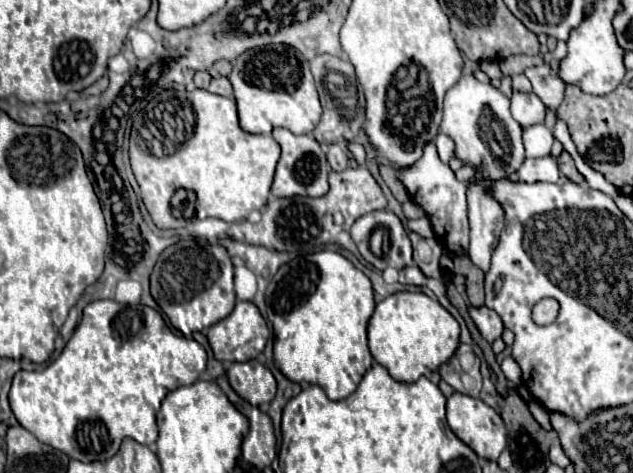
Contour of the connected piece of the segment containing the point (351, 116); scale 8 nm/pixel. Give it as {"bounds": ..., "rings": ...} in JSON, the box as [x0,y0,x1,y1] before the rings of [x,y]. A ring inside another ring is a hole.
{"bounds":[312,54,364,144],"rings":[[[320,54],[312,62],[312,76],[316,80],[316,88],[320,94],[320,104],[322,104],[322,120],[314,128],[314,138],[322,144],[334,144],[344,140],[354,140],[358,130],[364,124],[364,92],[356,80],[354,66],[350,62],[344,62],[332,54]]]}

